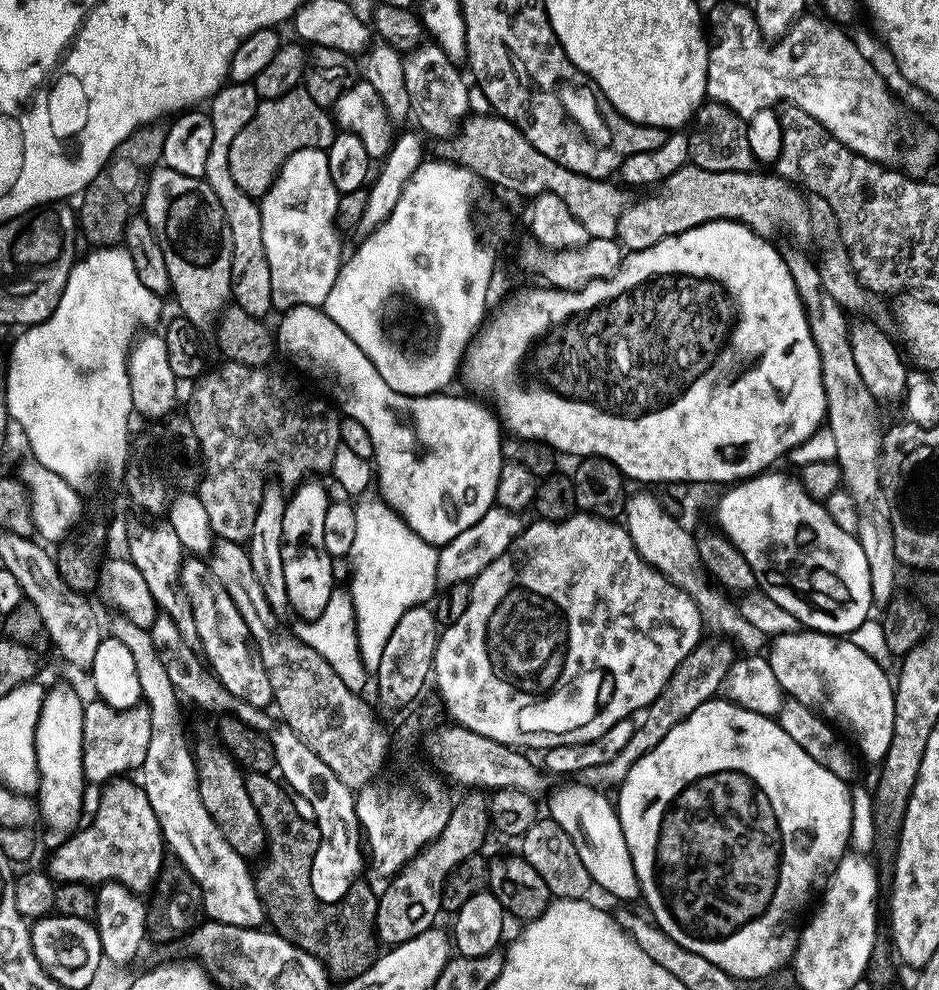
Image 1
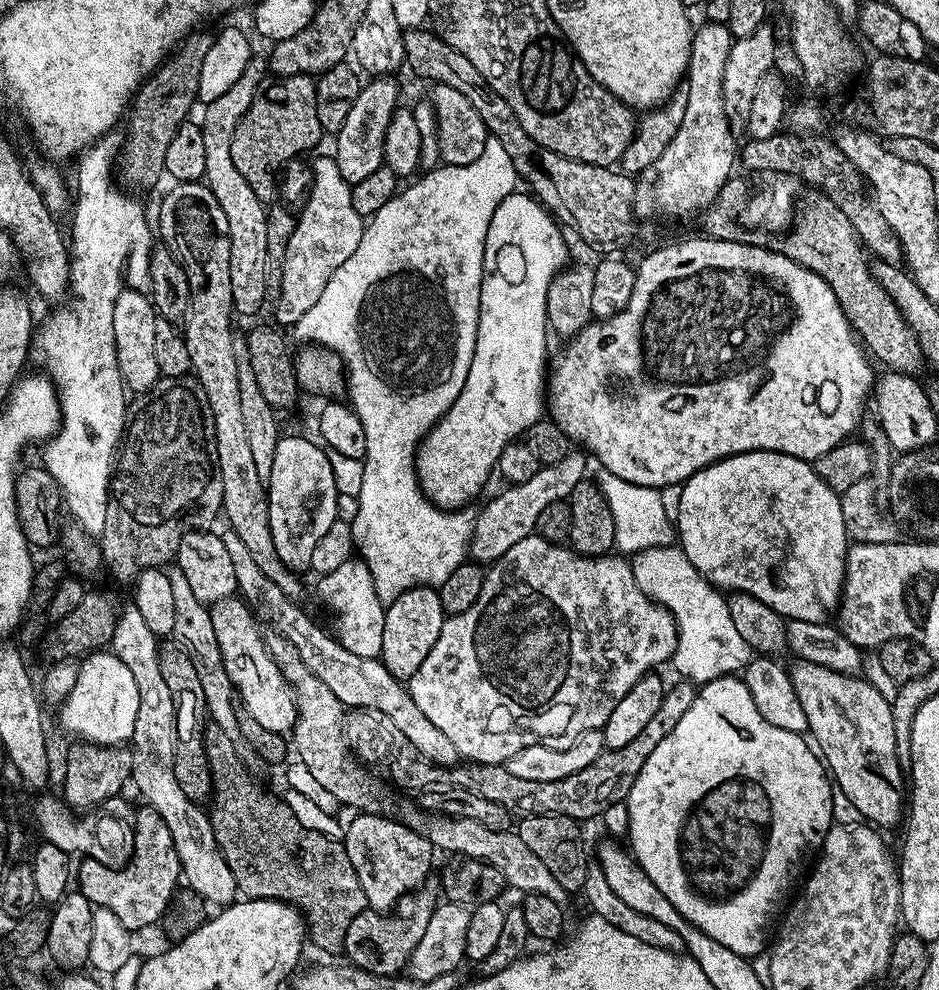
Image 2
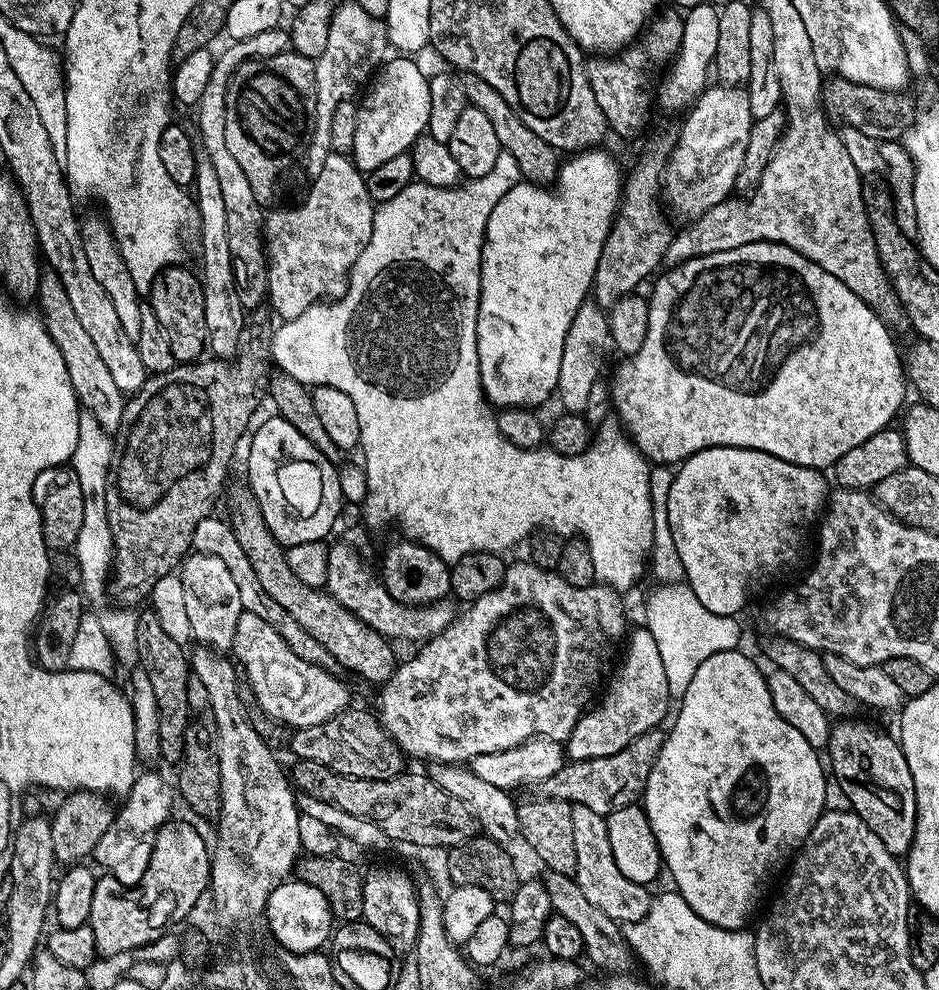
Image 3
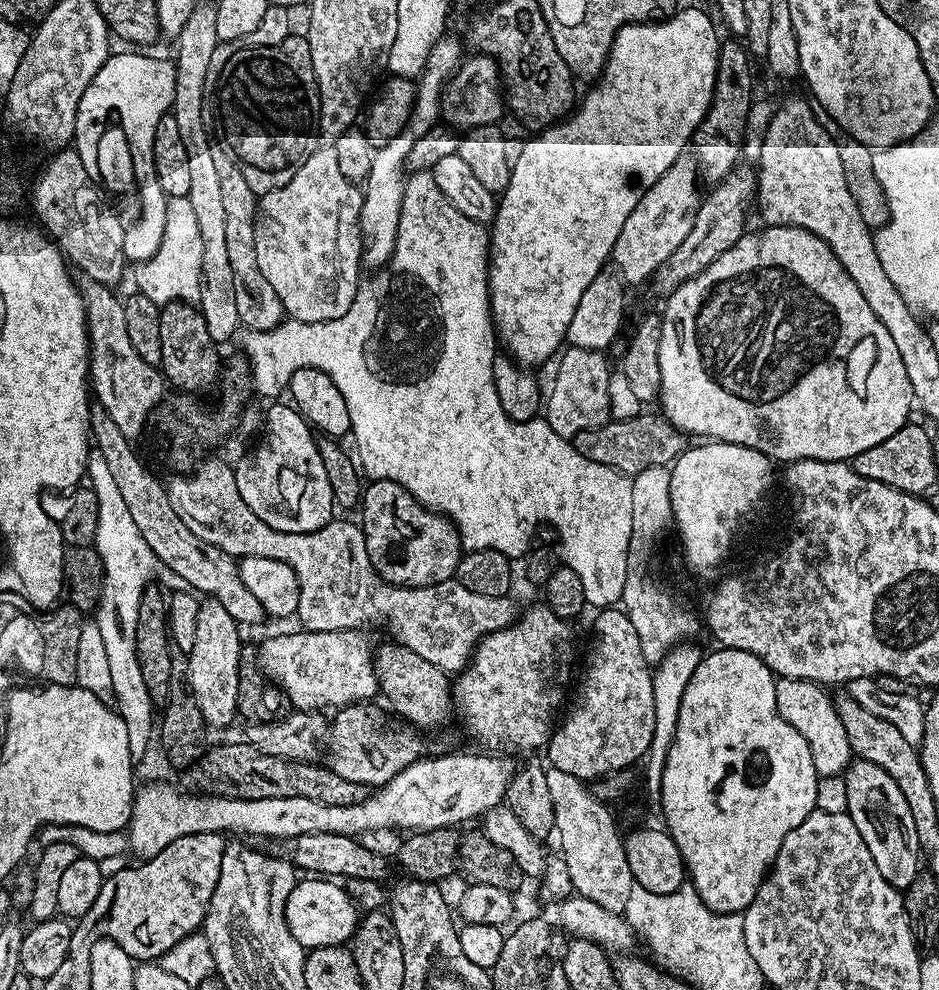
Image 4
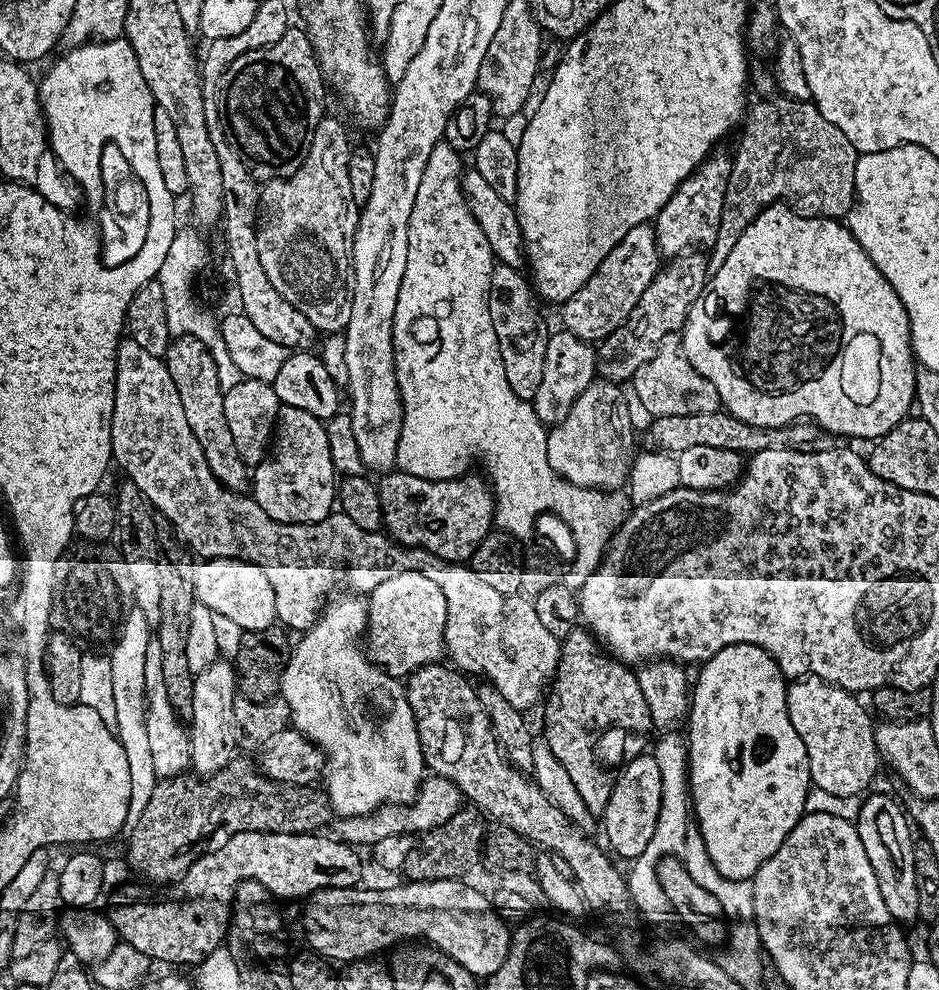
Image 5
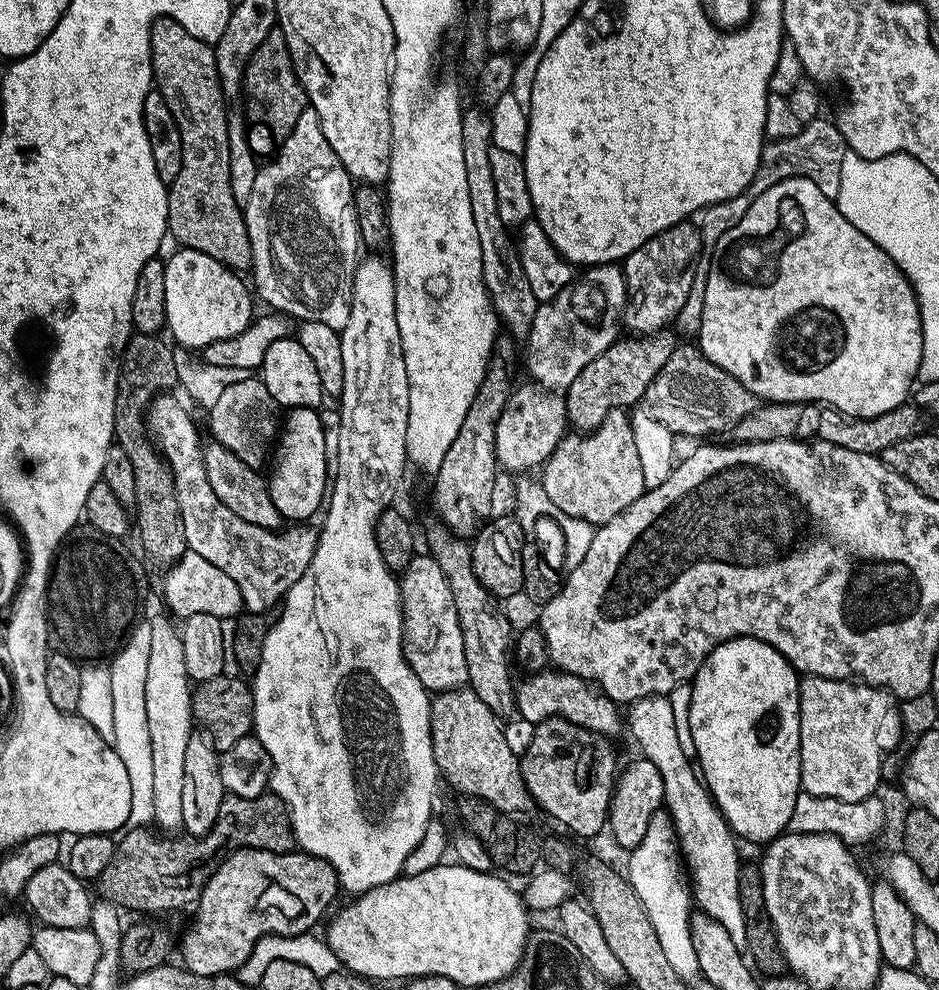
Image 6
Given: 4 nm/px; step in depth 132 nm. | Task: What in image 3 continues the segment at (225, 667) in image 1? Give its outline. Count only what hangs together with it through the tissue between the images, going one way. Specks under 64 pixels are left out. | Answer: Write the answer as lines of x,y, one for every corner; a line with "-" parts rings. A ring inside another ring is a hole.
240,613
230,652
242,669
243,679
254,690
256,705
289,729
318,726
349,707
347,686
334,673
327,672
324,664
311,664
298,658
286,646
282,634
270,622
258,618
258,614

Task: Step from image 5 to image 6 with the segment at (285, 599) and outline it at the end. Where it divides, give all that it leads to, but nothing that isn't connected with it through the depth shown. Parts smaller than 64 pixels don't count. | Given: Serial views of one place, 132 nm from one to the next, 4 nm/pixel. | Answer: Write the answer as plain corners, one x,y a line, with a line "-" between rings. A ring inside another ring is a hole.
166,392
153,399
146,414
146,424
158,435
156,440
161,444
161,453
172,467
188,549
206,558
238,584
245,609
251,615
265,615
274,604
283,601
290,586
294,586
306,572
317,548
317,531
308,529
308,526
292,526
290,530
276,533
246,522
223,505
206,476
203,449
194,435
196,428
187,412
170,395
-
556,670
534,673
516,684
516,712
519,719
534,725
549,720
551,716
561,716
566,722
589,728
599,736
609,738
615,737
615,732
622,728
622,712
613,700
601,694
581,676

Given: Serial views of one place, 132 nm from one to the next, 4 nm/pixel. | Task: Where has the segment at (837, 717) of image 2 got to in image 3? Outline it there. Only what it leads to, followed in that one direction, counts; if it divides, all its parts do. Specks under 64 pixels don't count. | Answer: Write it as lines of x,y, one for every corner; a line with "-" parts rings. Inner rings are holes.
840,718
831,725
826,760
838,786
846,790
849,809
878,834
882,846
892,856
900,858
910,850
916,829
914,778
910,766
906,766
899,739
879,732
874,725
860,719

